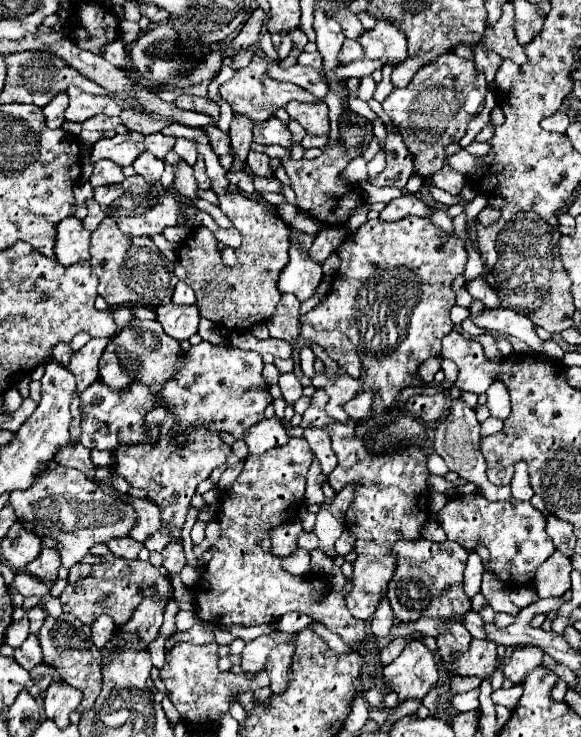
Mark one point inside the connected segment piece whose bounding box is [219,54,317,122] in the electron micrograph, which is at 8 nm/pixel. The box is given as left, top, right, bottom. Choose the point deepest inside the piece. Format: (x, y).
(251, 92)

